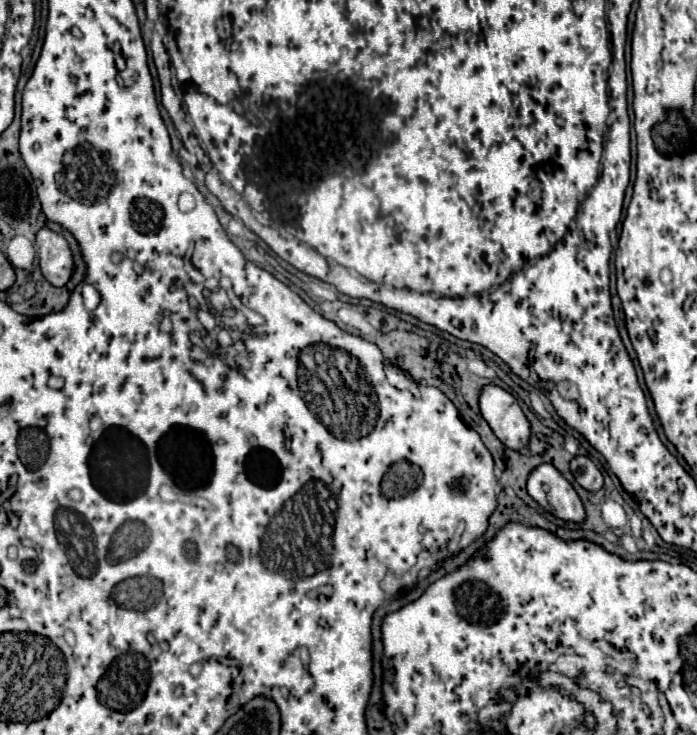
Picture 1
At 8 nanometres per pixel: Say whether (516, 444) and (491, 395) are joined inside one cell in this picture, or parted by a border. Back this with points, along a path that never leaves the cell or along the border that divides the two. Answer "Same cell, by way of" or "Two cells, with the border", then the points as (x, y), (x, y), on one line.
Same cell, by way of (504, 431)

